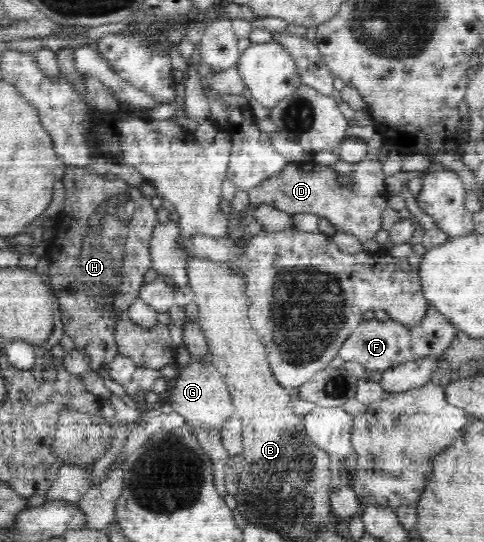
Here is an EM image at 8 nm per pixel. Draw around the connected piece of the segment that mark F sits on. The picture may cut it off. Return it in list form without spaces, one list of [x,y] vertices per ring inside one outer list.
[[[429,304],[423,319],[412,328],[405,327],[391,318],[386,321],[359,320],[355,331],[343,342],[338,356],[345,362],[357,361],[368,371],[383,373],[407,361],[443,355],[451,346],[456,332],[457,328],[439,313],[437,308]]]

